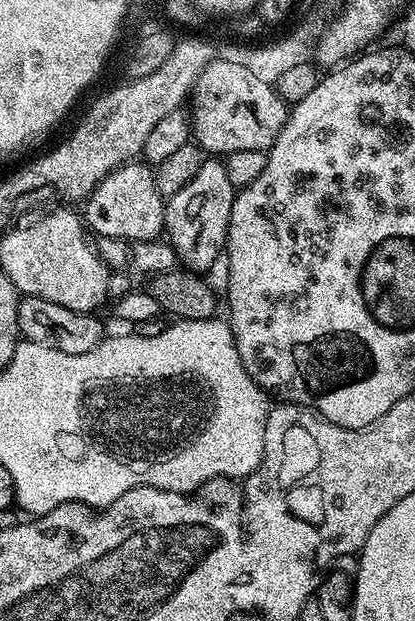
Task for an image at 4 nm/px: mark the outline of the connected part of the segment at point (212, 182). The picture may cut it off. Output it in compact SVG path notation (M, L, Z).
M222 159L203 160L188 187L180 187L176 195L166 201L165 236L174 245L179 260L187 270L205 274L214 264L219 264L228 239L228 223L232 219L232 203L236 187L228 177L226 162Z

